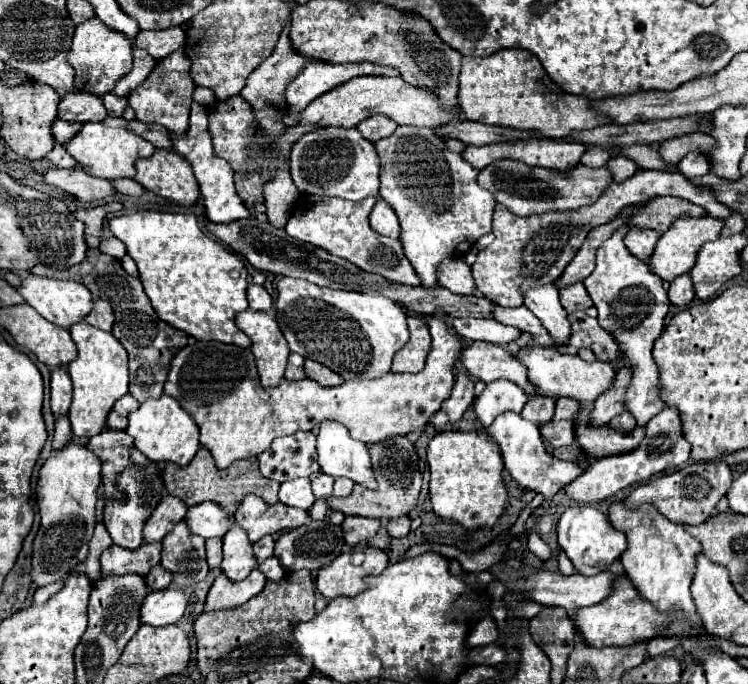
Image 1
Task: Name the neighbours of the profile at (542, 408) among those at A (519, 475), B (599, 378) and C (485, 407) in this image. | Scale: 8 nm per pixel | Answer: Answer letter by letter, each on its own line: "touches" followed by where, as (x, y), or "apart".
A: touches (528, 420)
B: touches (548, 395)
C: touches (524, 405)

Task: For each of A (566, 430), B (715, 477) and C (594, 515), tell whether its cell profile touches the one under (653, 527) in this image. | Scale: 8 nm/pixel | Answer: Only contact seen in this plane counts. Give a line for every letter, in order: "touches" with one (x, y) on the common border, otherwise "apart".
A: apart
B: touches (658, 511)
C: touches (620, 531)

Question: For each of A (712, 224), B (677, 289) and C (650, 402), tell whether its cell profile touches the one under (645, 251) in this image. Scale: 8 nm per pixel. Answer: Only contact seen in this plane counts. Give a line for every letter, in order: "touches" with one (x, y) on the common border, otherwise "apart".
A: touches (654, 248)
B: apart
C: touches (628, 249)

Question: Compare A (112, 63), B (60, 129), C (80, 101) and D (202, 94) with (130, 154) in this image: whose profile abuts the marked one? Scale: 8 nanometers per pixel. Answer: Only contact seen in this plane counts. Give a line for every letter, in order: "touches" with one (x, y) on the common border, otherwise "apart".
A: apart
B: touches (74, 134)
C: touches (92, 121)
D: apart

